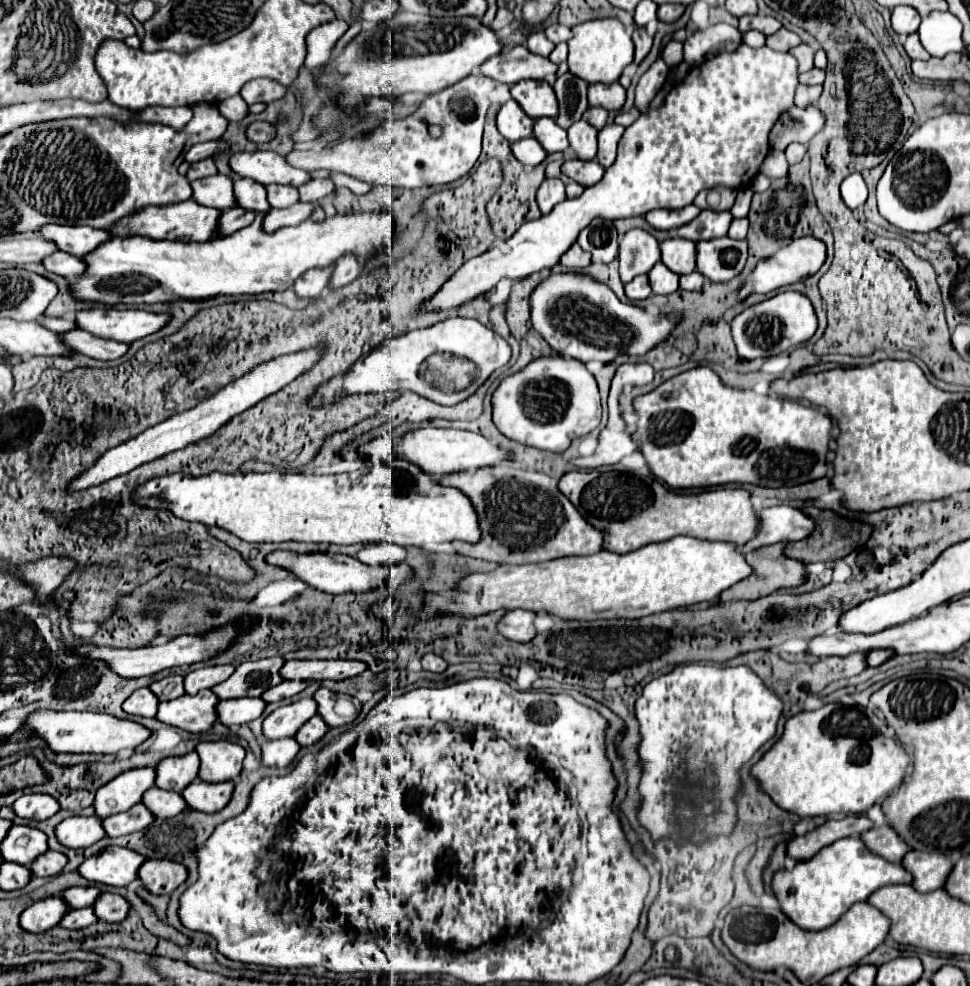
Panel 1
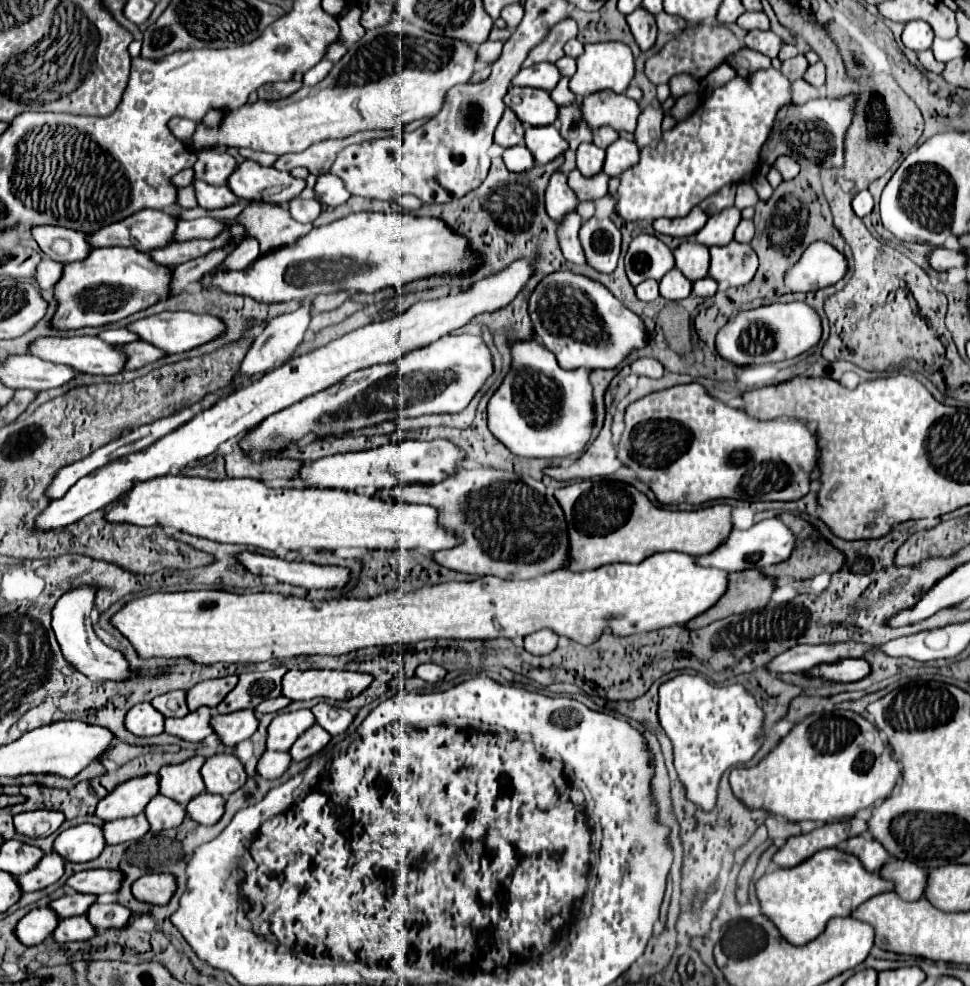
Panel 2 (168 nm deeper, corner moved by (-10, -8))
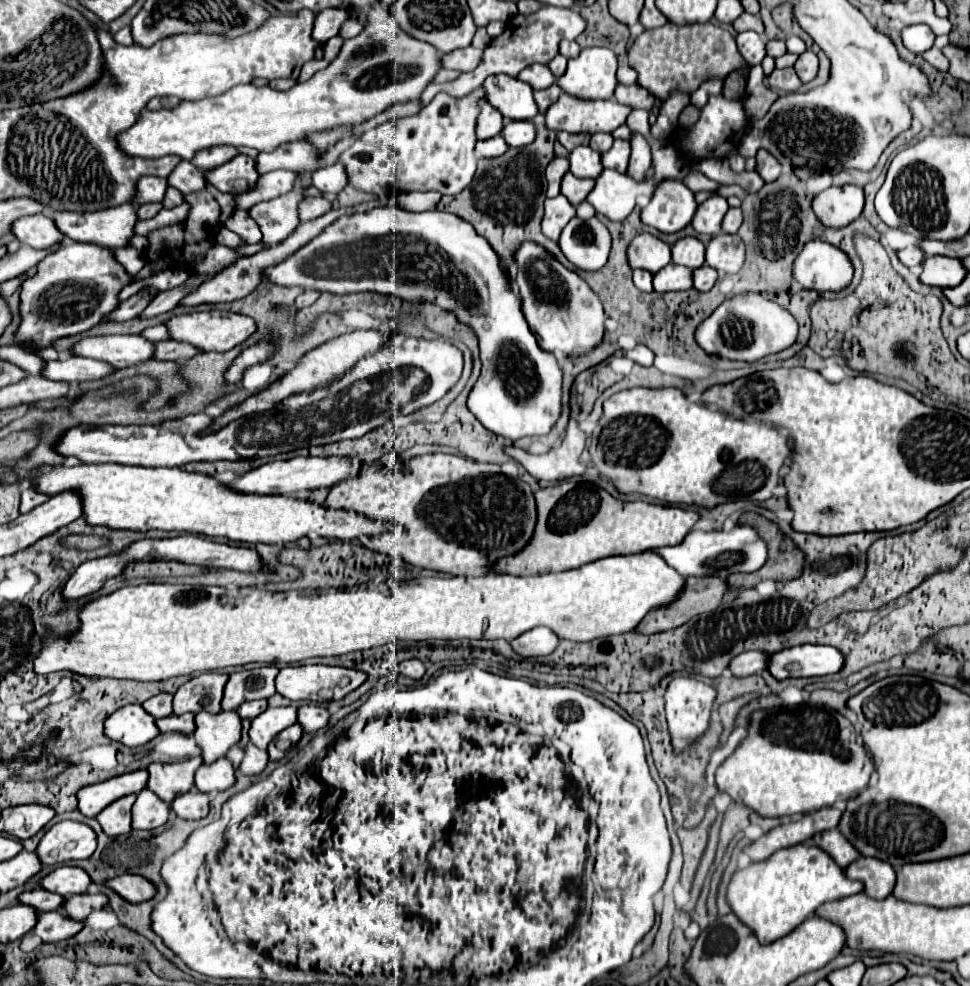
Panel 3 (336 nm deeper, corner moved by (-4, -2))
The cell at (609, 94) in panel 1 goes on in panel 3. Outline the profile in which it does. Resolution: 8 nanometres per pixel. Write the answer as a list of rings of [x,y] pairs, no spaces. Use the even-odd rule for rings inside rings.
[[[560,94],[558,100],[546,110],[546,128],[550,130],[566,130],[566,132],[588,132],[588,134],[594,134],[594,132],[612,132],[616,130],[618,126],[622,126],[626,122],[626,116],[632,112],[630,106],[624,106],[624,104],[618,104],[616,100],[580,100],[580,98],[574,98],[574,96],[568,96],[568,94]]]

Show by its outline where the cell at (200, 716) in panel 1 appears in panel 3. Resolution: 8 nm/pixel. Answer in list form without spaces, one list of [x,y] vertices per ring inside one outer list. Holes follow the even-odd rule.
[[[182,714],[182,716],[166,716],[156,720],[156,726],[160,732],[180,732],[180,734],[192,734],[194,732],[194,714]]]

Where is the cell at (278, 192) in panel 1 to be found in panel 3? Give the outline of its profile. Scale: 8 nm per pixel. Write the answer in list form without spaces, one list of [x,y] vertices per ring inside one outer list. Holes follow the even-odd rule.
[[[308,196],[308,198],[304,198],[300,202],[300,220],[308,222],[308,220],[324,216],[330,210],[332,210],[332,202],[328,202],[326,198],[322,198],[322,196]]]

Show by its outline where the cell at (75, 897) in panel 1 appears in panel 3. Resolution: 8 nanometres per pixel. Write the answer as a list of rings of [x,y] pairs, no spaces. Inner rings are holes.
[[[36,888],[36,890],[30,890],[30,892],[22,892],[18,896],[18,902],[32,906],[38,912],[48,912],[48,910],[58,910],[62,906],[64,898],[56,896],[52,892],[46,892],[42,888]]]

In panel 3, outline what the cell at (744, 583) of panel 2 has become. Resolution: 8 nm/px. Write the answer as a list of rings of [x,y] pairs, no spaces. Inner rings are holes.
[[[702,576],[702,578],[688,578],[682,596],[670,604],[670,608],[654,608],[642,624],[638,624],[636,632],[642,634],[656,634],[664,630],[678,628],[686,624],[692,616],[702,612],[712,612],[722,604],[728,586],[718,576]]]

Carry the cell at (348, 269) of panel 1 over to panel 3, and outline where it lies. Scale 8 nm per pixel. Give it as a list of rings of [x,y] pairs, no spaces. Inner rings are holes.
[[[306,290],[306,292],[302,292],[302,294],[298,296],[298,300],[294,302],[296,310],[302,310],[304,306],[310,306],[310,304],[314,304],[318,296],[320,296],[320,294],[318,294],[318,292],[314,292],[314,290]]]

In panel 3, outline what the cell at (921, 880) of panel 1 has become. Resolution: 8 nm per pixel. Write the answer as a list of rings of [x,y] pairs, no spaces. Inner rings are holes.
[[[860,856],[858,860],[854,860],[854,864],[848,864],[844,872],[846,876],[850,876],[850,880],[862,880],[864,892],[876,900],[890,896],[896,882],[896,870],[888,862],[876,858]]]

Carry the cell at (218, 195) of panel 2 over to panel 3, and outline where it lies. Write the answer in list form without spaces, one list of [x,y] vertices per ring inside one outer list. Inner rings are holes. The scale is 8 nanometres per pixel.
[[[182,160],[180,164],[174,166],[174,170],[168,176],[168,184],[174,186],[176,190],[180,190],[182,194],[190,194],[190,192],[198,192],[206,186],[206,178],[204,174],[194,168],[192,162]]]

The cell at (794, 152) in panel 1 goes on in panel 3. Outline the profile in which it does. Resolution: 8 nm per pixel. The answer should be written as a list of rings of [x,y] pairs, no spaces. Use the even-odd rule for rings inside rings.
[[[758,150],[758,154],[756,154],[756,172],[762,176],[764,182],[772,182],[774,178],[780,176],[780,164],[770,152]]]

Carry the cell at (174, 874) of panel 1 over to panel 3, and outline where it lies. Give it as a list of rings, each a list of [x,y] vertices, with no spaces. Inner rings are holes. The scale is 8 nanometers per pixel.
[[[126,874],[126,876],[106,880],[106,886],[110,890],[114,890],[118,896],[122,896],[126,902],[134,902],[134,904],[150,900],[156,894],[154,884],[150,884],[146,878],[134,876],[134,874]]]

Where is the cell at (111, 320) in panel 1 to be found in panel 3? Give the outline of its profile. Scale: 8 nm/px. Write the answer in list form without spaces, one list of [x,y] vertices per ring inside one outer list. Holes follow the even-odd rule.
[[[210,310],[210,312],[194,312],[194,314],[182,314],[182,316],[174,316],[170,322],[166,322],[170,334],[174,340],[178,342],[188,342],[194,344],[196,348],[208,352],[226,352],[232,350],[234,346],[242,344],[244,340],[248,340],[254,332],[256,332],[256,324],[254,320],[250,320],[250,316],[244,314],[232,314],[232,312],[222,312],[222,310]]]

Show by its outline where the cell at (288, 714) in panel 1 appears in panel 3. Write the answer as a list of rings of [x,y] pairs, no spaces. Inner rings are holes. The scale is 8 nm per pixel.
[[[286,706],[286,708],[268,708],[260,716],[252,720],[250,728],[250,740],[260,748],[266,750],[266,746],[272,742],[276,734],[280,734],[284,728],[292,726],[296,722],[296,708]]]

